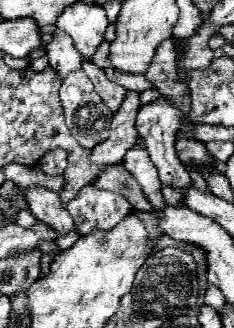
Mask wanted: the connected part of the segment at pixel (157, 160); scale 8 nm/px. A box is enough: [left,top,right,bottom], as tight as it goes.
[135,98,191,206]

